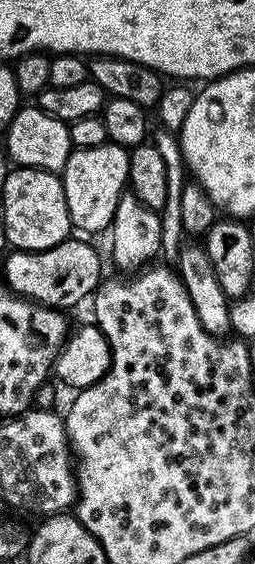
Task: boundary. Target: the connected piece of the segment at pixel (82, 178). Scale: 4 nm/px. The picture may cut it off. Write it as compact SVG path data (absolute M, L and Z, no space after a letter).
M106 142L97 148L72 149L61 172L65 188L65 204L69 204L71 225L84 235L106 231L117 212L117 204L128 189L129 150L116 142Z

